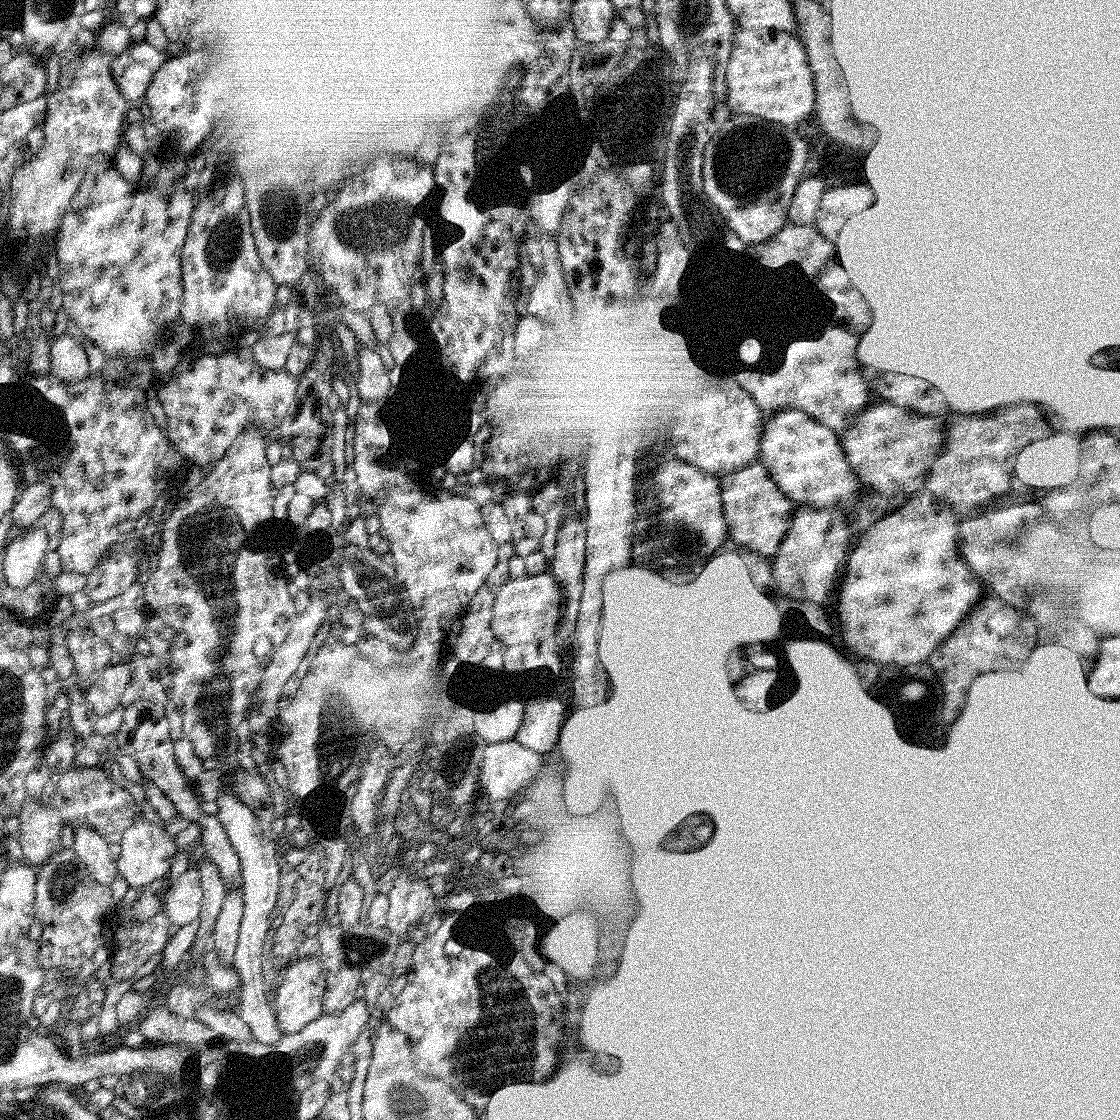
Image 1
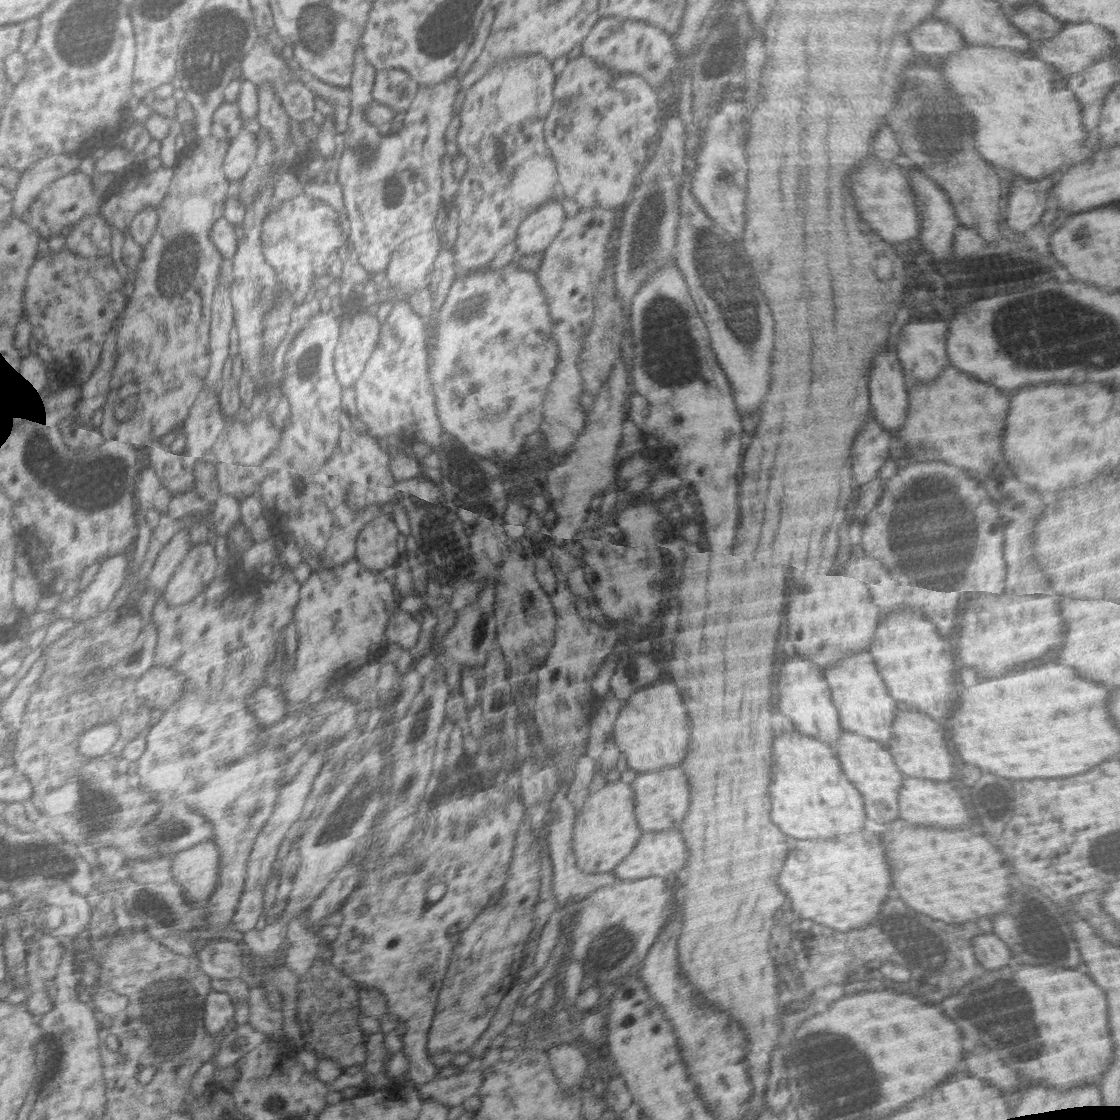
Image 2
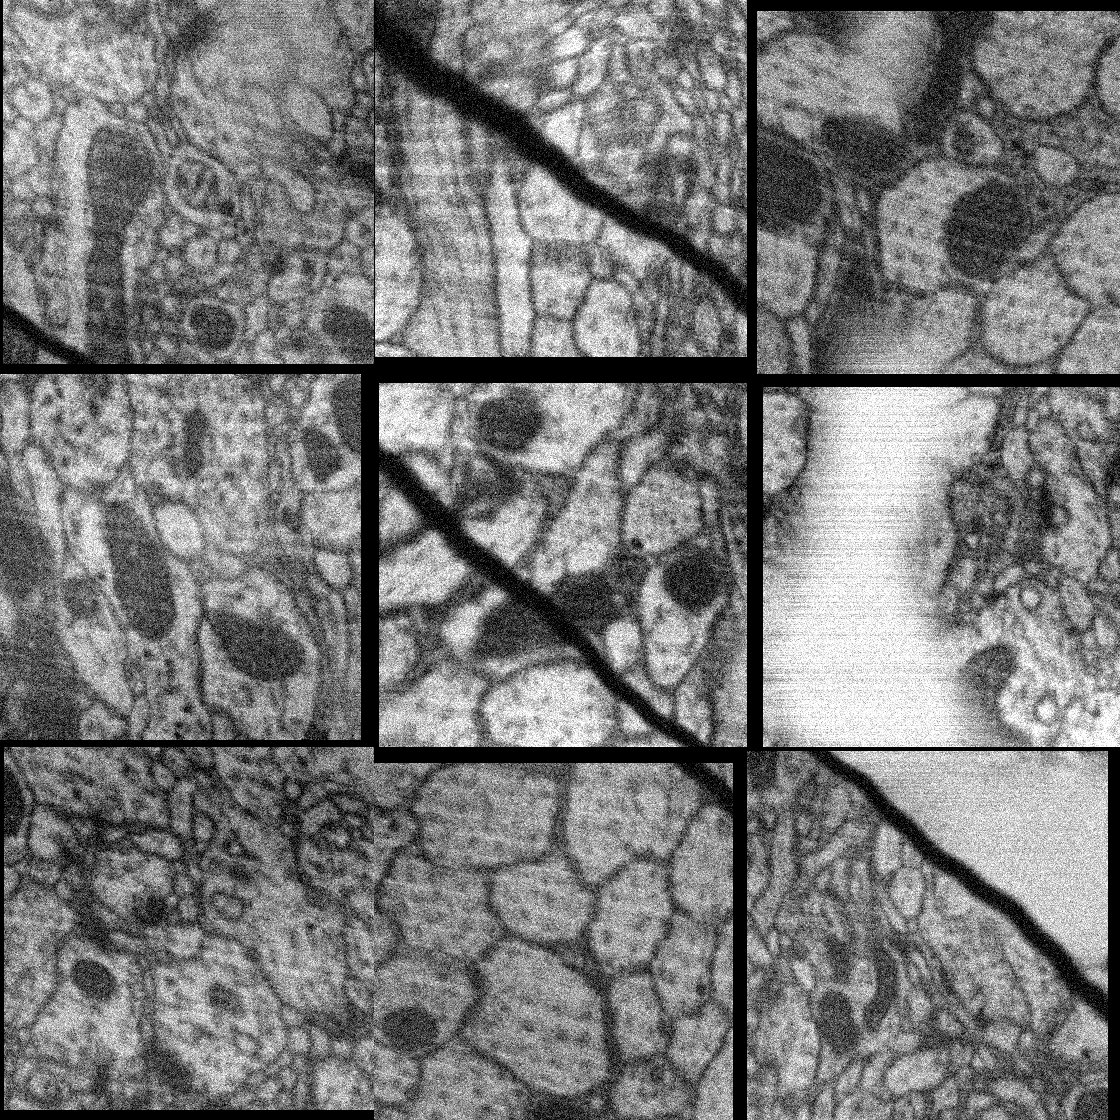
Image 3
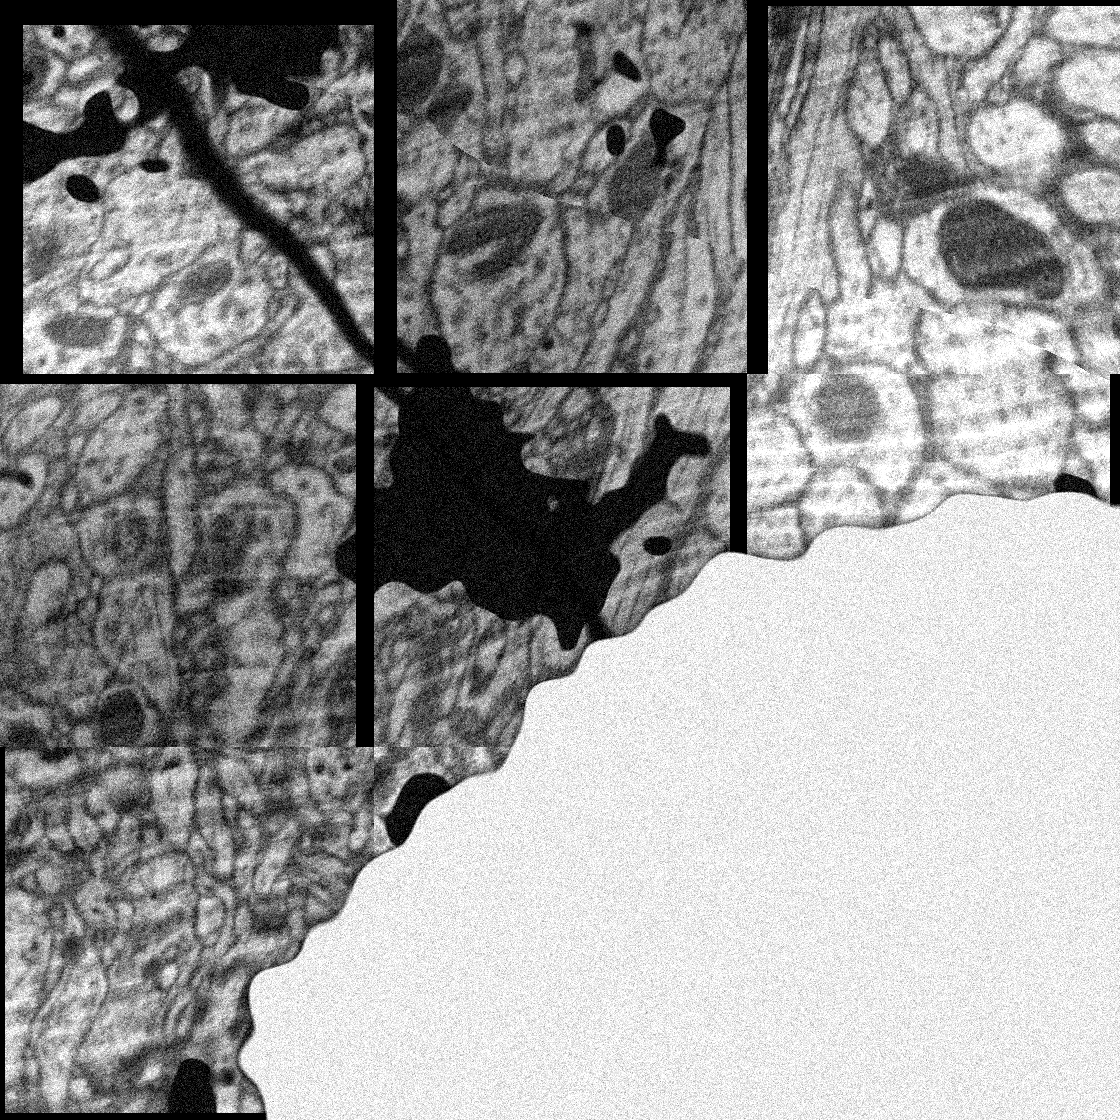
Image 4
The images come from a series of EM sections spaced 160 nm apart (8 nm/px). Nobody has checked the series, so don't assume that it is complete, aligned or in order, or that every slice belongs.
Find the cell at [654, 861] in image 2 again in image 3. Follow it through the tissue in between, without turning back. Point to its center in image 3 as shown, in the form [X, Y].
[554, 352]

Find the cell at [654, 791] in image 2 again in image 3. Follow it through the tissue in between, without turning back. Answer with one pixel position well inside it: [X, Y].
[560, 276]

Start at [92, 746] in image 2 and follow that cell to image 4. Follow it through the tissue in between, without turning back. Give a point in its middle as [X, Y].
[47, 592]

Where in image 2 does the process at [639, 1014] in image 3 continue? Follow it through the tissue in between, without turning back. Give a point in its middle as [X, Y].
[919, 751]

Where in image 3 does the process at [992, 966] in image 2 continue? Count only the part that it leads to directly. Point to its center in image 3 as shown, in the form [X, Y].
[972, 141]

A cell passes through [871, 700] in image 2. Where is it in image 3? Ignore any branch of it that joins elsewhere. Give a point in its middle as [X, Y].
[682, 972]

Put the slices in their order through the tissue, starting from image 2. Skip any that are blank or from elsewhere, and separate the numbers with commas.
2, 4, 3, 1

